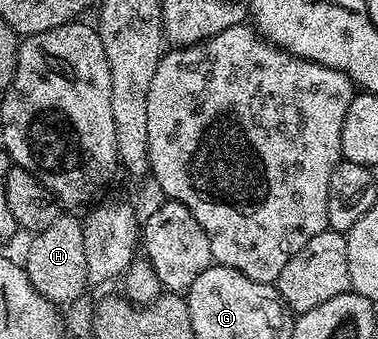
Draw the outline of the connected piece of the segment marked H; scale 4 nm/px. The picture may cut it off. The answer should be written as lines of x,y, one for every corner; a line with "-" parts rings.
72,213
60,214
49,227
35,232
31,236
32,244
28,247
28,256
22,259
22,266
30,279
30,285
34,285
34,289
38,289
42,297
57,305
74,302
83,293
84,287
89,286
83,244
83,222
68,214

